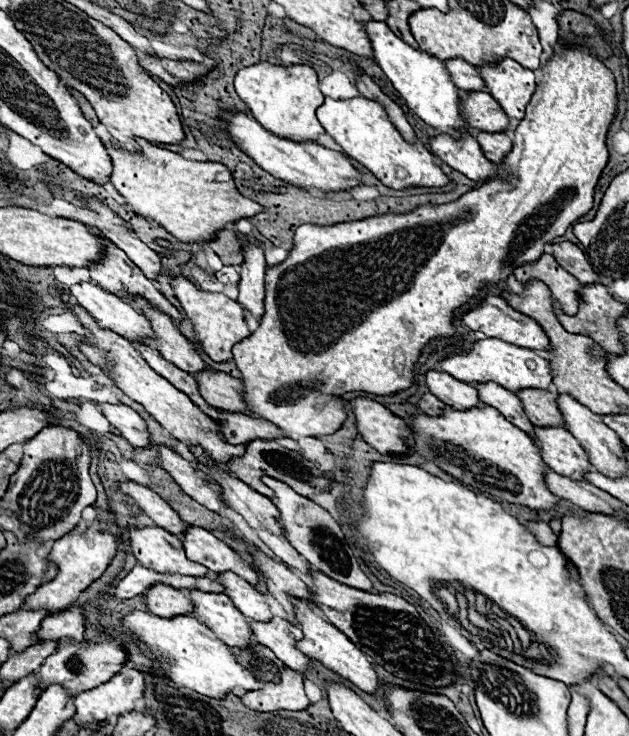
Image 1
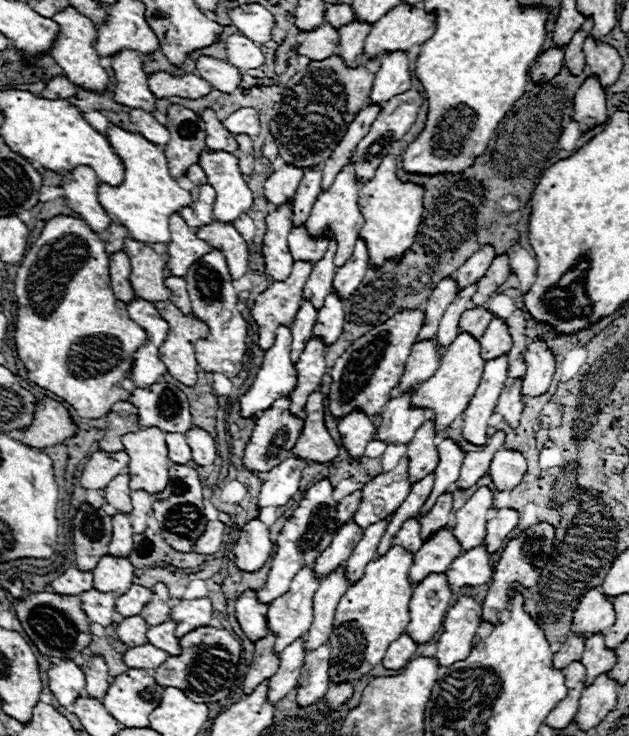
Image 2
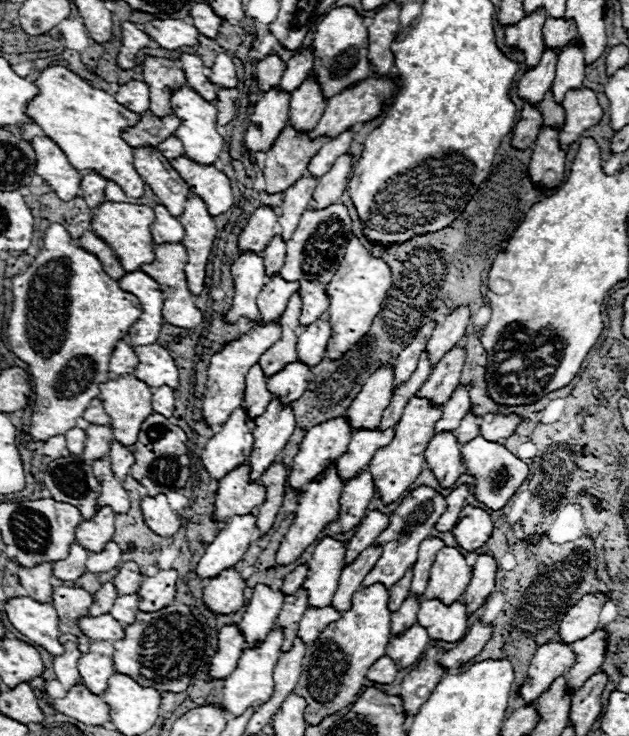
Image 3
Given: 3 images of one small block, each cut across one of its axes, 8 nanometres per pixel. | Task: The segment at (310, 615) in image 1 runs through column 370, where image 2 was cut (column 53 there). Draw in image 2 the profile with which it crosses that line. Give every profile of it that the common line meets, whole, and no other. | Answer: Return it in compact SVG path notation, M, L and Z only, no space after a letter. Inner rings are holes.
M72 660L52 664L52 668L48 672L48 686L50 686L52 694L56 696L56 700L60 702L60 706L68 708L76 702L76 698L86 688L84 672Z

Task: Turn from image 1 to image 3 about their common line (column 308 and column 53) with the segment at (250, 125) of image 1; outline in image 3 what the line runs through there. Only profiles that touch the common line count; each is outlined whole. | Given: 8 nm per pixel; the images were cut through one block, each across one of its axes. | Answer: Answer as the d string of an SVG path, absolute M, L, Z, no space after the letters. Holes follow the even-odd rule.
M48 136L32 138L30 140L34 152L36 152L36 174L44 178L60 200L68 202L80 194L80 182L82 174L70 166L66 154L54 144Z

